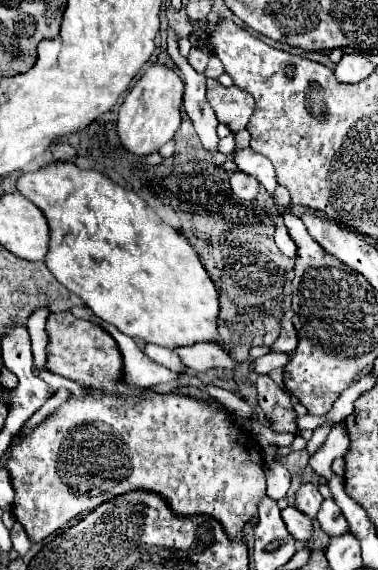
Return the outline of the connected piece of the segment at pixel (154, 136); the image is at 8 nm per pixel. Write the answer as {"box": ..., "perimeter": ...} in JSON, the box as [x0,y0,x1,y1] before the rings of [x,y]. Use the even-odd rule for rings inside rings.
{"box":[118,62,184,156],"perimeter":[[[152,62],[146,68],[146,72],[136,80],[118,112],[118,136],[124,148],[132,154],[146,156],[158,150],[162,144],[166,144],[180,126],[182,102],[184,102],[184,82],[176,74],[176,68]]]}

